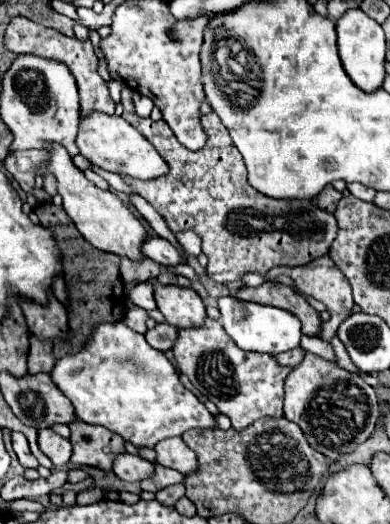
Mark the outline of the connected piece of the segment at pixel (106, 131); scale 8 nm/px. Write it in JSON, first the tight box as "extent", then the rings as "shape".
{"extent":[76,113,168,179],"shape":[[[92,113],[88,117],[80,119],[80,131],[76,139],[80,153],[96,167],[126,175],[132,179],[158,179],[168,173],[166,161],[160,157],[160,153],[154,149],[154,145],[138,133],[128,121],[124,121],[118,115],[106,115],[106,113]]]}

